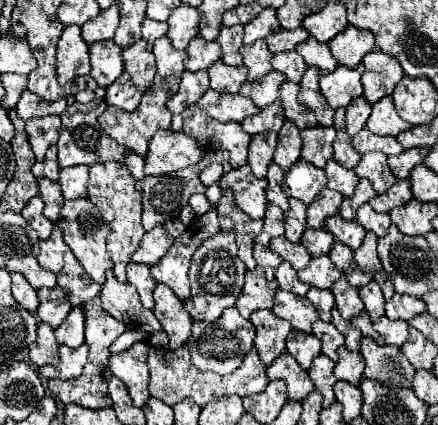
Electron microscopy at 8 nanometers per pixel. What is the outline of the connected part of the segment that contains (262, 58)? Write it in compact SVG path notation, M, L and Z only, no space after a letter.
M256 41L254 45L242 45L240 53L244 57L244 65L248 67L248 81L258 81L268 71L272 71L270 59L274 55L268 51L266 41Z

